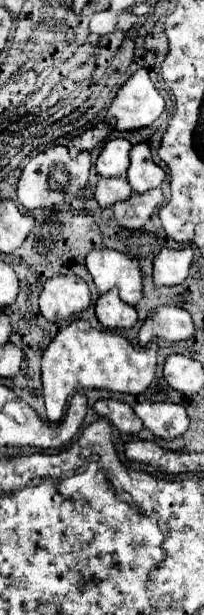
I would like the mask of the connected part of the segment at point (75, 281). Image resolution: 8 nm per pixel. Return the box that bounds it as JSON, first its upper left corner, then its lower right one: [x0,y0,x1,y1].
[39,275,89,323]

